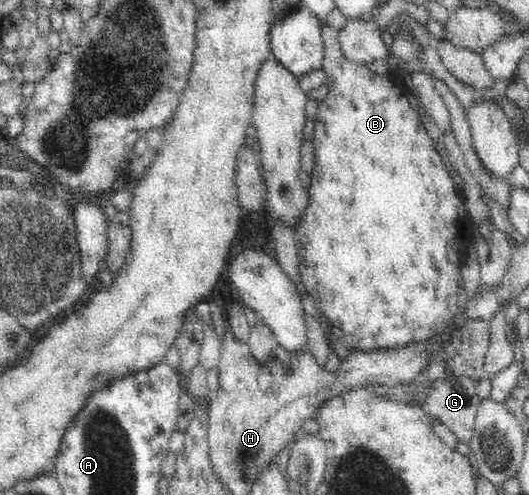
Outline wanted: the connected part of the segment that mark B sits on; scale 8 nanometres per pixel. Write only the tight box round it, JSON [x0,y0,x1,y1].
[294,24,475,351]

